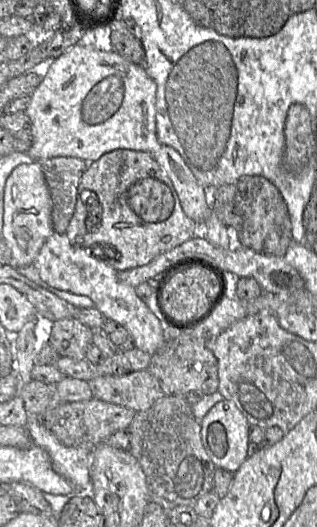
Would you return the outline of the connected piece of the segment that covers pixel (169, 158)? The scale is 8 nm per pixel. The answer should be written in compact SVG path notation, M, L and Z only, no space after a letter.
M74 45L42 69L41 82L30 96L25 112L31 120L33 143L27 154L34 160L74 157L89 163L117 149L147 152L170 178L184 213L202 225L213 210L210 192L198 182L181 155L158 140L156 93L157 84L147 74L144 65L135 64L113 50L101 51L95 46Z

